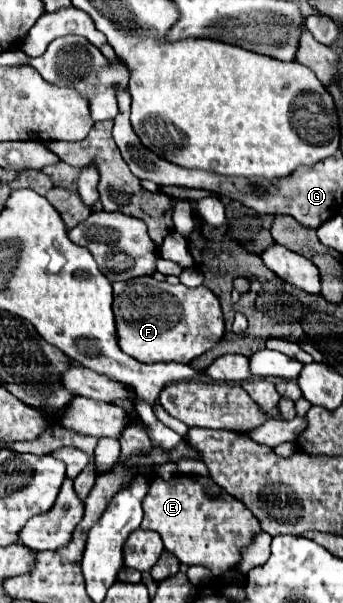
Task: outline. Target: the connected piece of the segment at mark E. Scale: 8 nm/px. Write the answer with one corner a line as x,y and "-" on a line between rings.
173,475
171,481
153,477
151,489
143,499
143,529
153,529
161,535
165,549
171,551
185,565
205,565
213,575
221,575
241,559
241,549
253,541
253,533
261,531
259,521
247,511
235,497
221,493
219,499
211,499
205,493
211,479
199,477
197,481
189,475

